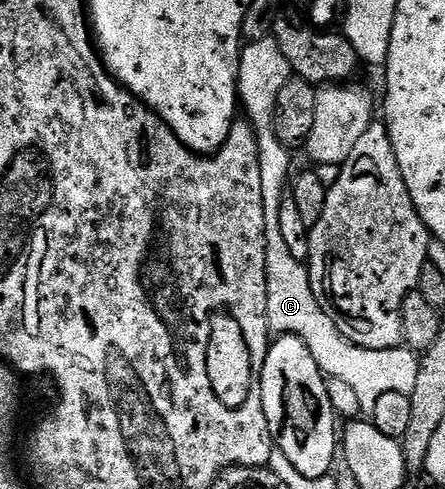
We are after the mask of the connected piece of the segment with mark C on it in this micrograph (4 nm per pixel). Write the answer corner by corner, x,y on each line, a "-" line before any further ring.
267,38
265,40
251,40
241,49
238,57
238,98
241,111
245,119
250,121
256,130
256,138
260,146
260,186
264,186
264,214
266,215
266,277
268,278
268,322
270,331
274,334
295,336
308,346
312,358
316,358
316,366
329,378
340,378
352,389
360,401
363,413
373,414
376,410
376,402
384,394
400,394
410,396
412,390
416,390
416,374
418,373
419,357
410,348
399,346
388,350
368,350
364,346
356,346
340,330
336,330
336,324
320,306
316,294
312,290
310,281
310,269
303,261
292,258
288,251
288,245
280,235
280,206
282,200
288,196
288,181
291,179
290,156
291,149
286,148
276,138
276,98
280,98
280,90
292,78
288,58
284,58
284,50
280,50
277,40

